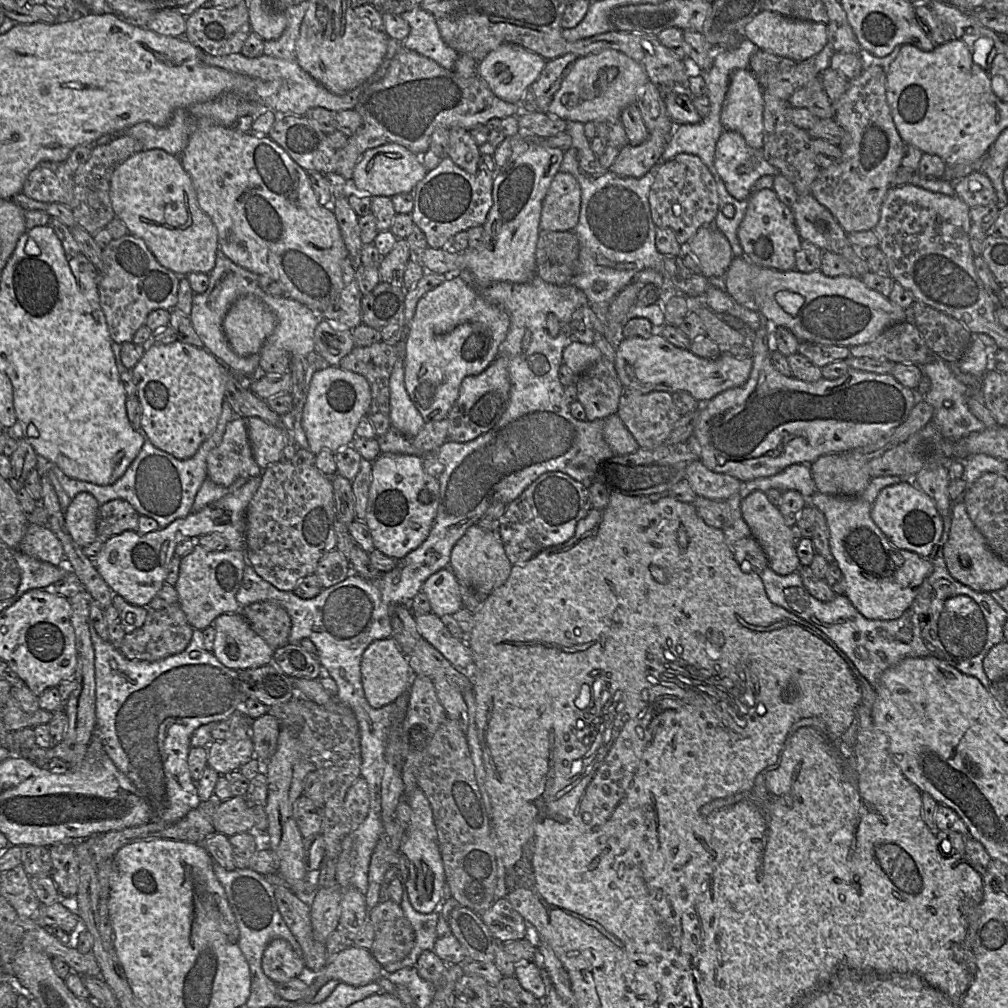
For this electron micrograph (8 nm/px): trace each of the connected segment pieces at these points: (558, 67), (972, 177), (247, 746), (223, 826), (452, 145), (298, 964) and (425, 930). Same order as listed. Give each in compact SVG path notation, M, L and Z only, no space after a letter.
M568 53L546 62L540 75L530 86L538 111L547 112L554 94L559 90L563 79L572 70L578 58L575 54Z
M974 171L954 183L956 196L970 208L997 204L998 199L990 179L981 171Z
M251 733L243 739L227 739L212 741L208 750L207 766L214 769L219 775L227 775L248 762L253 756Z
M244 796L220 802L213 816L213 826L215 832L227 837L251 830L254 827L254 815Z
M460 127L449 129L449 146L447 157L454 164L470 174L479 171L479 147L476 145L468 130Z
M282 939L272 940L262 956L262 970L274 983L288 982L303 975L305 962L303 955L298 955L291 944Z
M404 884L400 907L414 929L415 945L408 956L403 960L382 966L383 970L388 973L393 973L405 967L416 966L420 954L424 950L433 951L435 941L438 938L436 927L439 919L439 912L437 912L437 910L429 914L417 912L410 903Z

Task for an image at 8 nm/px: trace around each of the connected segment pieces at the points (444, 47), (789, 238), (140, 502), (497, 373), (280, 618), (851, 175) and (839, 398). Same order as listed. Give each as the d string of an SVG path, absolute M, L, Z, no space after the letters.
M416 6L400 16L410 26L410 32L401 45L453 71L458 53L443 41L433 15Z
M764 188L748 197L748 207L737 235L744 256L751 262L768 269L788 271L795 269L795 253L801 238L791 208L783 204L773 189Z
M224 400L215 432L202 443L197 453L187 460L176 459L171 454L157 448L151 443L145 431L142 428L139 429L138 431L145 438L144 445L125 474L111 485L97 485L70 478L57 466L51 466L51 470L71 499L81 492L92 494L100 506L114 499L122 499L129 502L140 515L153 518L160 528L165 528L176 519L187 517L192 512L196 495L208 477L208 455L212 449L220 445L227 424L234 417L236 416L231 405Z
M497 356L480 374L467 376L461 382L458 397L447 415L448 440L468 442L489 431L505 412L510 396L509 359Z
M255 602L240 611L251 628L274 650L288 643L291 619L287 611L274 602Z
M870 61L855 79L849 81L849 87L839 99L832 102L834 120L844 130L844 137L838 145L842 155L840 160L820 170L817 178L811 184L811 194L827 208L842 229L848 234L873 230L880 220L881 207L888 190L893 187L893 178L901 167L904 146L891 115L886 99L886 71L884 66L876 61Z
M761 315L760 318L761 326L755 331L754 340L751 342L753 367L749 379L742 386L727 389L706 403L702 403L699 420L695 426L694 433L687 440L693 450L698 454L701 462L714 472L725 473L737 478L741 482L748 482L757 478L775 475L791 464L804 463L810 465L822 455L843 453L873 444L903 423L916 402L919 399L923 399L923 397L919 397L916 394L915 390L900 384L891 374L877 374L849 368L844 375L833 380L822 377L816 382L805 382L793 376L787 377L781 374L771 363L771 352L773 350L772 326Z

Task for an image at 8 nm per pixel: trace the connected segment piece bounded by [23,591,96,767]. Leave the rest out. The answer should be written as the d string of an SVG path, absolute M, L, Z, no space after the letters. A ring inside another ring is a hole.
M82 591L68 599L72 606L71 622L76 636L77 666L74 674L76 688L66 700L64 707L68 717L68 727L63 740L50 748L35 745L23 754L24 757L38 766L46 767L47 763L54 758L62 759L71 766L80 763L85 757L88 744L96 728L95 652L89 629L89 606L92 598L86 591Z

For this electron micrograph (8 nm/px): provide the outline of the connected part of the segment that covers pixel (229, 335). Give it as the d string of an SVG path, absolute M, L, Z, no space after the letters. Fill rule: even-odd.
M245 295L231 305L222 328L232 350L249 357L260 352L276 325L276 316L265 302L255 295Z

